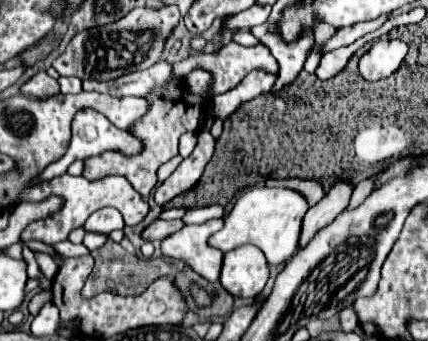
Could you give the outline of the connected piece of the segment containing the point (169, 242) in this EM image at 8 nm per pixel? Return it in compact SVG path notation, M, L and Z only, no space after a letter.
M221 219L205 225L185 225L181 231L161 241L163 255L175 257L191 265L207 281L217 281L223 263L223 251L209 245L209 237L221 229Z

